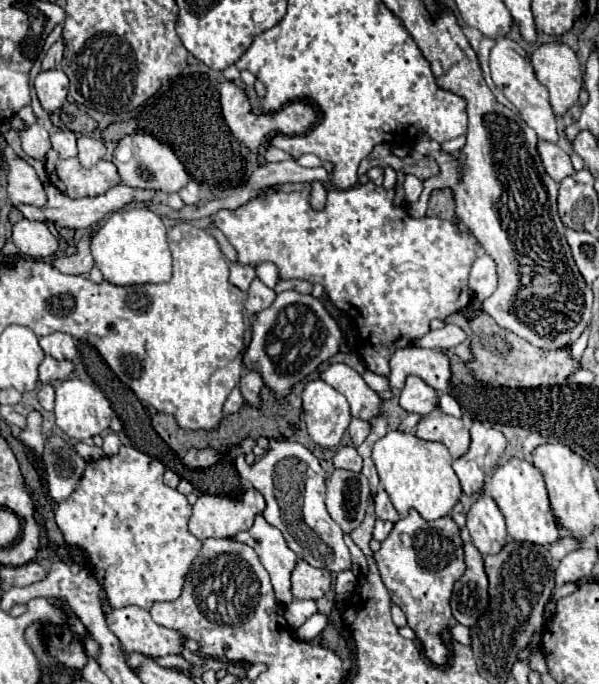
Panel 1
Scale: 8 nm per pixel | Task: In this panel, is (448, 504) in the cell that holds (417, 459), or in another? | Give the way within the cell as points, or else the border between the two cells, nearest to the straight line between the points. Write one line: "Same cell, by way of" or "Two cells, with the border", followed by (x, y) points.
Same cell, by way of (432, 479), (445, 491)

